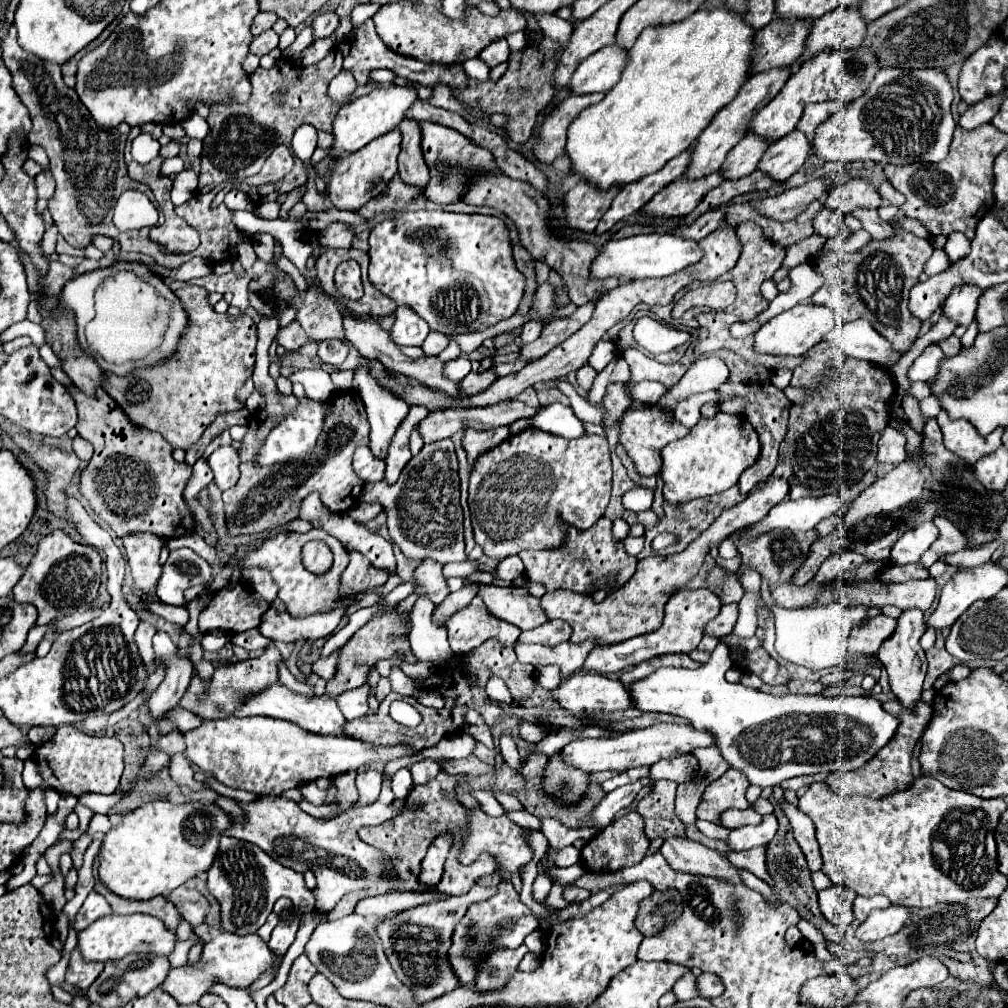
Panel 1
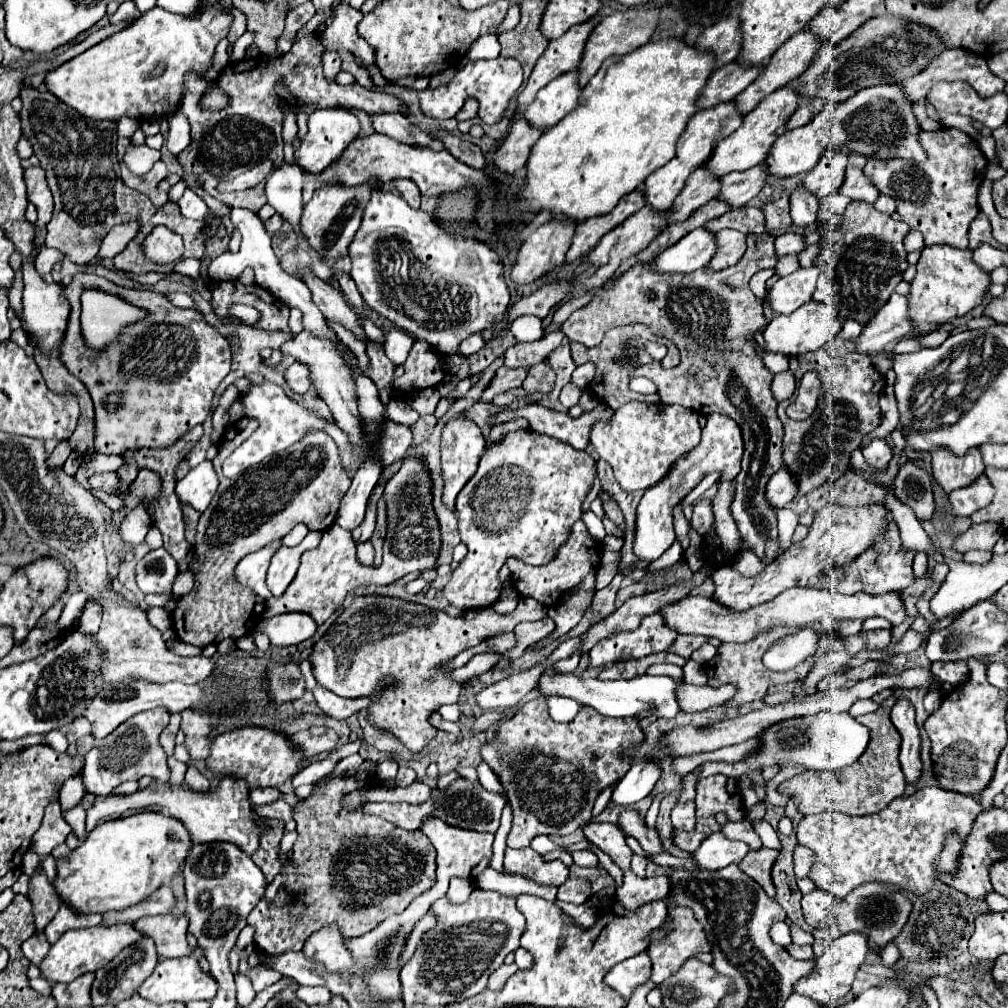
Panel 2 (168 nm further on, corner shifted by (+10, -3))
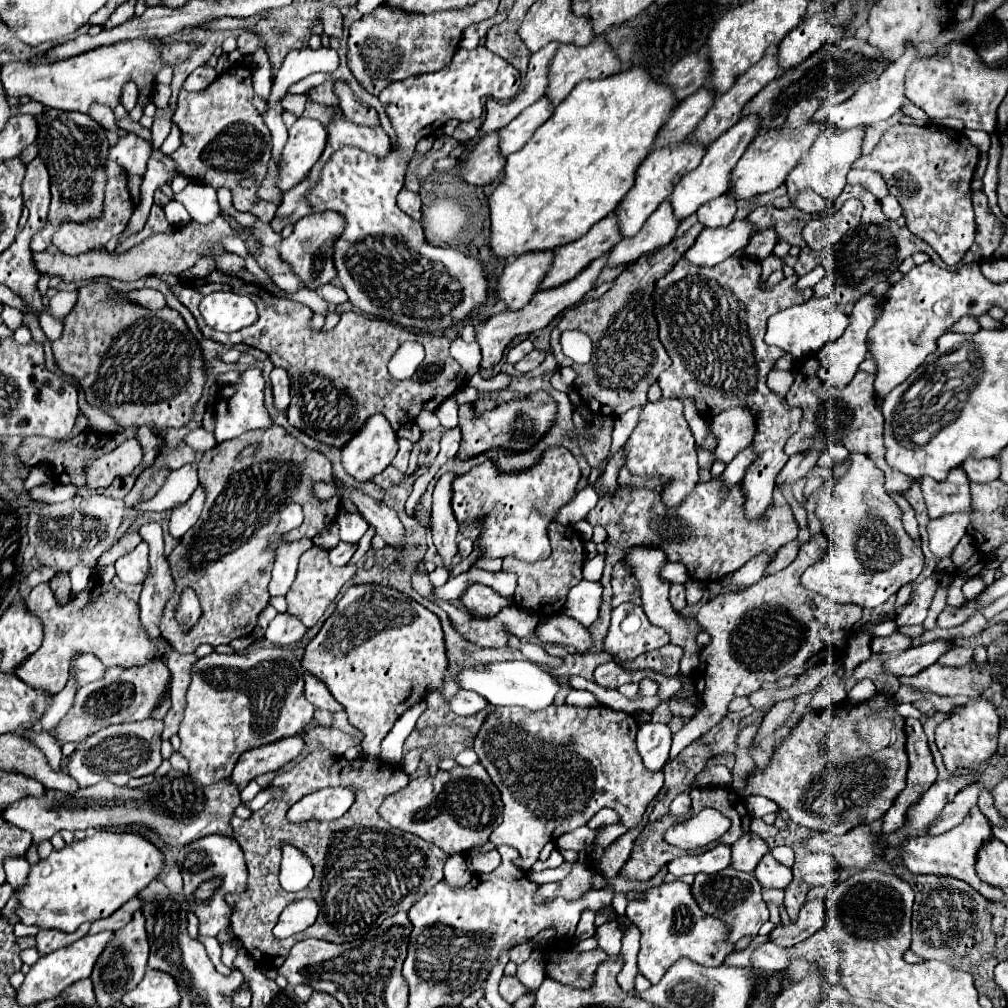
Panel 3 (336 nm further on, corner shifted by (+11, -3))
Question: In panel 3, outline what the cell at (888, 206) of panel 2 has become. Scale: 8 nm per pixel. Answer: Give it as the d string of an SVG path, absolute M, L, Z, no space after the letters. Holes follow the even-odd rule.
M885 196L883 200L881 200L881 206L883 206L883 214L887 216L887 218L891 218L891 220L897 220L899 216L901 216L901 206L899 206L899 202L897 202L897 198L895 196Z

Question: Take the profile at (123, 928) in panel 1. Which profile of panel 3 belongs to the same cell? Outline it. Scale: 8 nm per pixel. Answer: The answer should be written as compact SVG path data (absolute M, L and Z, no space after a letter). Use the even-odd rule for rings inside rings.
M105 930L105 932L99 932L99 934L87 934L83 938L79 938L77 942L73 942L69 948L61 948L61 950L55 950L53 954L45 954L41 956L33 966L31 970L27 972L25 976L25 982L23 986L17 990L17 1000L21 1004L39 1004L43 1000L49 1000L49 998L55 998L63 992L63 988L71 986L73 982L77 980L83 980L83 978L89 978L91 976L91 970L97 962L97 958L101 956L101 952L105 950L107 942L111 942L115 932L111 930Z

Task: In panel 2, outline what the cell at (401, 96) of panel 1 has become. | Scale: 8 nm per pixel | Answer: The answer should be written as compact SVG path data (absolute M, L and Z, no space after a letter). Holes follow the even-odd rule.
M346 108L314 110L308 116L308 134L302 138L300 146L294 150L294 164L300 166L308 174L320 174L358 136L358 130L360 130L358 118L354 114L350 114Z

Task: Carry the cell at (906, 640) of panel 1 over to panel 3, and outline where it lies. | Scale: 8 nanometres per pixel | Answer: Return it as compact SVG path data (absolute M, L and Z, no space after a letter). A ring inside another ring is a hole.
M905 718L905 734L907 734L907 786L897 796L893 806L883 816L883 832L891 832L905 822L905 812L911 804L915 804L921 794L937 780L937 768L933 764L931 750L927 746L927 736L921 728L921 722L915 718Z

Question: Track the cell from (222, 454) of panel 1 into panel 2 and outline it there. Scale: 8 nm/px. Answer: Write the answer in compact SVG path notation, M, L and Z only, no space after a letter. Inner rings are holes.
M208 460L192 468L178 484L176 484L176 496L184 506L194 508L196 512L204 512L216 494L218 488L218 476L214 466L210 466Z

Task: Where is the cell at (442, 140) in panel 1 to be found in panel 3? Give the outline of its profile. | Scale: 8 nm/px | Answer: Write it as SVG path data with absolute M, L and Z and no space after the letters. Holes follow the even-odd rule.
M335 82L335 94L339 96L339 106L343 110L343 116L349 118L349 122L357 124L357 126L381 126L379 124L379 114L375 108L365 106L351 90L345 82Z

